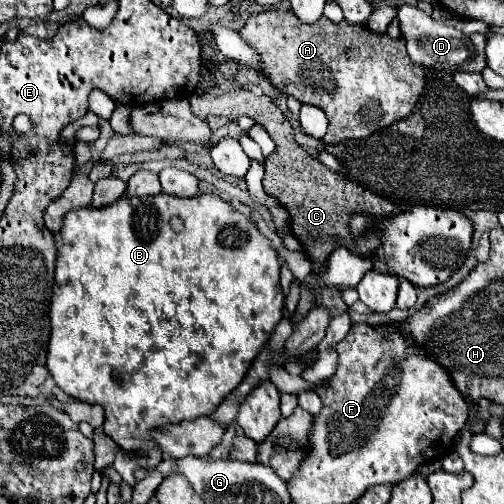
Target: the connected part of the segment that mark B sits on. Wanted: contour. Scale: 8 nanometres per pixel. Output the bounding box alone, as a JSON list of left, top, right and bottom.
[47,194,283,452]

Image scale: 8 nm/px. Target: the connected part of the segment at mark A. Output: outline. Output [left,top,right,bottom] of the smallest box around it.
[239,10,425,144]

